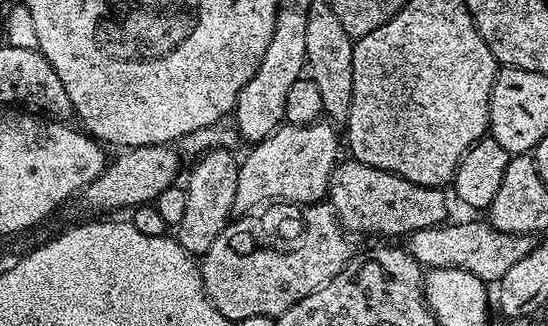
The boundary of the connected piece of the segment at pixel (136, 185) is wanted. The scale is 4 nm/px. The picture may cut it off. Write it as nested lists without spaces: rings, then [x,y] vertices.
[[[137,145],[125,148],[116,158],[107,162],[106,168],[98,179],[94,179],[82,191],[82,198],[92,209],[108,213],[111,209],[131,210],[137,205],[155,202],[162,191],[177,184],[180,173],[180,157],[175,148],[168,145]]]

